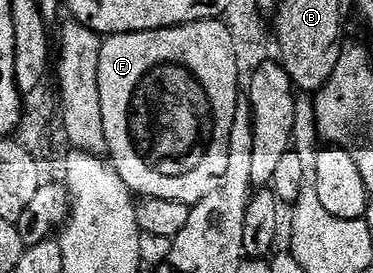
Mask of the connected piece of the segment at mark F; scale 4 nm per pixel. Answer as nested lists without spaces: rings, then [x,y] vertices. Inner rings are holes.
[[[201,19],[198,23],[185,23],[183,27],[165,27],[155,31],[109,36],[100,49],[100,109],[104,113],[108,159],[124,185],[128,185],[135,196],[147,199],[160,197],[164,201],[180,201],[193,205],[208,197],[208,193],[212,193],[212,189],[216,189],[216,185],[224,177],[224,169],[228,169],[229,134],[232,132],[233,117],[236,116],[240,96],[238,85],[240,78],[233,53],[233,37],[224,22],[217,19]]]

